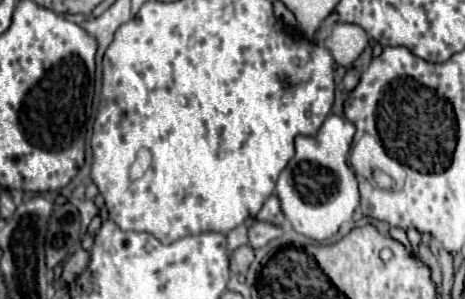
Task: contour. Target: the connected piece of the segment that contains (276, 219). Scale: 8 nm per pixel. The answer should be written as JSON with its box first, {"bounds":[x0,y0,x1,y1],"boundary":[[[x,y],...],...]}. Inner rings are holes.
{"bounds":[256,196,284,226],"boundary":[[[270,196],[270,198],[264,202],[264,206],[262,206],[262,210],[258,212],[256,220],[270,222],[270,224],[274,224],[274,226],[282,226],[284,216],[282,216],[282,210],[280,210],[280,204],[278,204],[278,198],[276,198],[276,196]]]}

